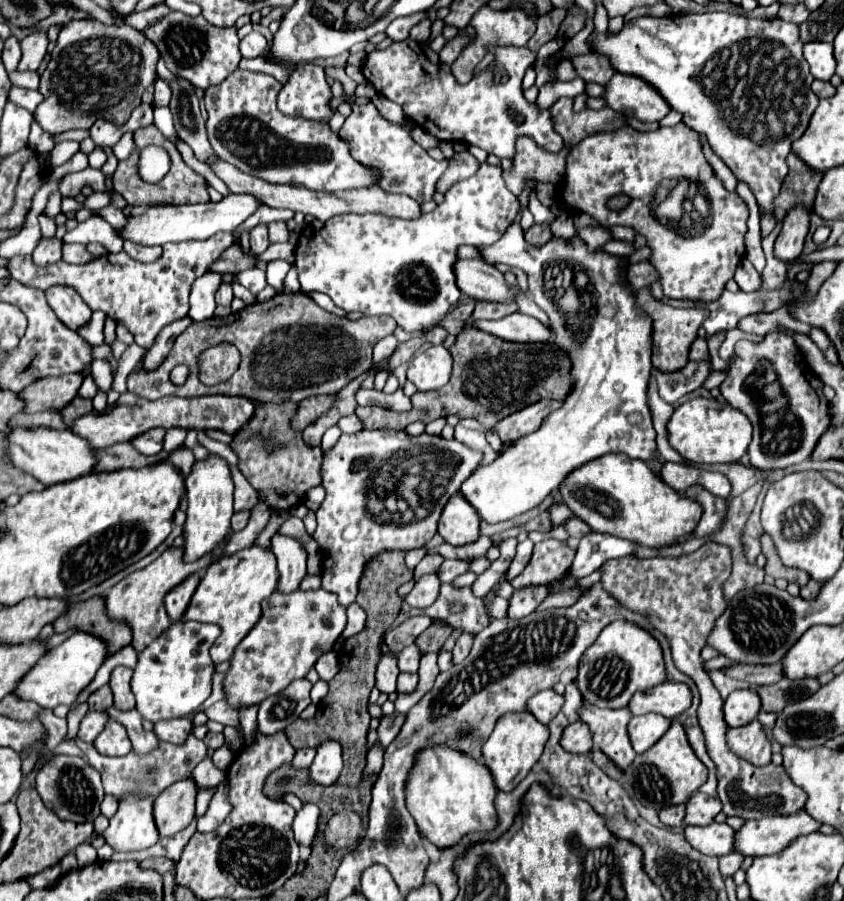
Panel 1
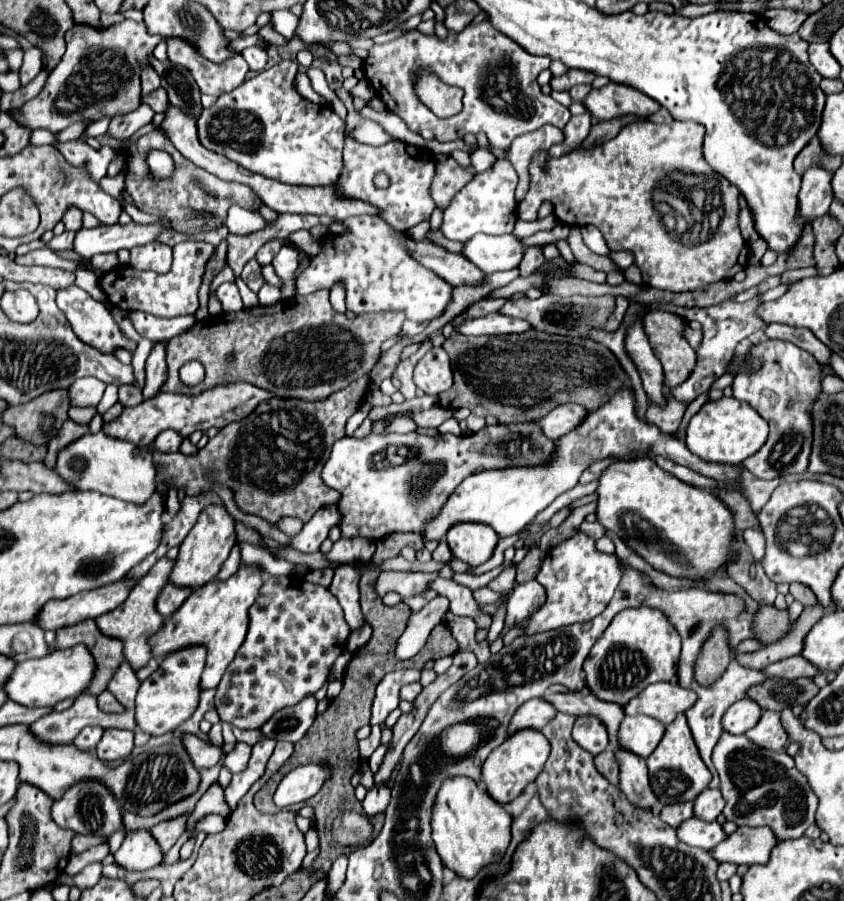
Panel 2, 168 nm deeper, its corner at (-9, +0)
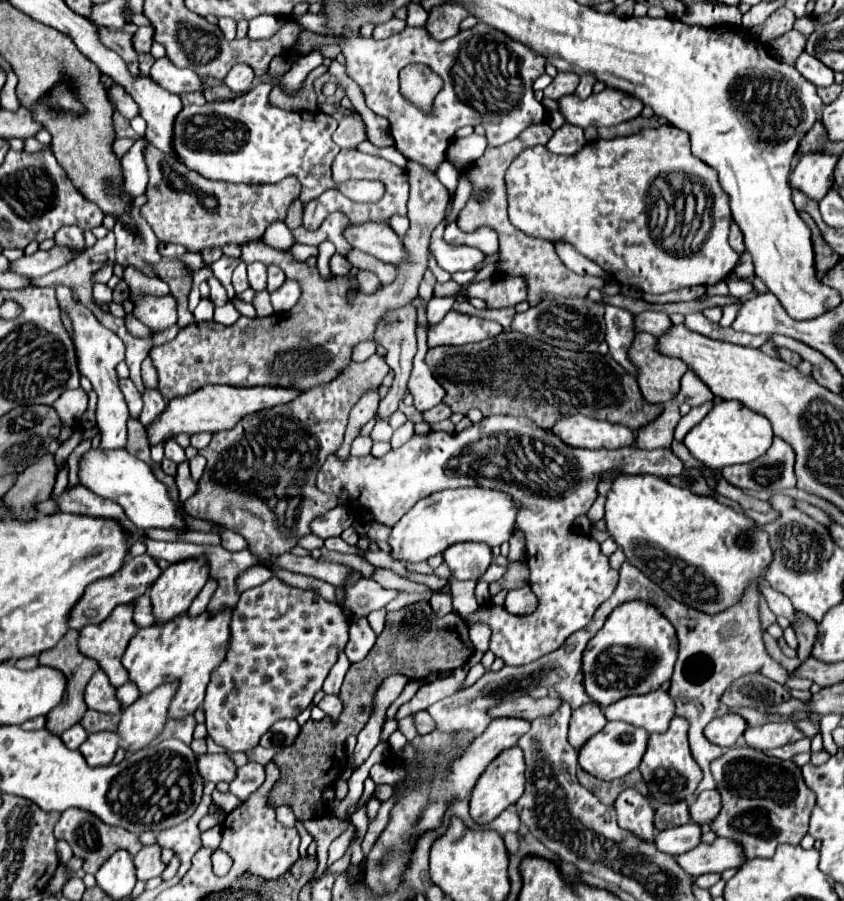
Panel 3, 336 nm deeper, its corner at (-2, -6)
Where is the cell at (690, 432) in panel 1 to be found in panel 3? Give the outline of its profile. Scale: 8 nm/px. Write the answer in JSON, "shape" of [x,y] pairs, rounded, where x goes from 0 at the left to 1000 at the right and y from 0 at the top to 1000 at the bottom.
{"shape":[[[872,443],[853,445],[827,472],[815,478],[810,494],[839,521],[858,521],[860,516],[889,514],[905,505],[915,494],[915,472],[905,461],[872,447]]]}

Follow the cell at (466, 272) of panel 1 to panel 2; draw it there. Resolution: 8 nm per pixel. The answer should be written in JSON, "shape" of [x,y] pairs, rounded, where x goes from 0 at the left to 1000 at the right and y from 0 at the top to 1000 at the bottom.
{"shape":[[[487,265],[480,267],[480,274],[487,285],[492,285],[492,290],[513,301],[518,307],[527,310],[532,316],[568,316],[572,310],[572,301],[563,299],[558,290],[549,287],[549,283],[532,281],[515,270],[508,270],[504,265]]]}

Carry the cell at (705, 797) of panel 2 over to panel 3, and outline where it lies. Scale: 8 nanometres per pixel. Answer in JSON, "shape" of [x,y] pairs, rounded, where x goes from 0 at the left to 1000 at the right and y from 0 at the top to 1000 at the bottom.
{"shape":[[[834,878],[818,893],[818,907],[827,916],[844,913],[844,909],[848,909],[848,905],[853,902],[853,896],[853,882],[848,878]]]}

